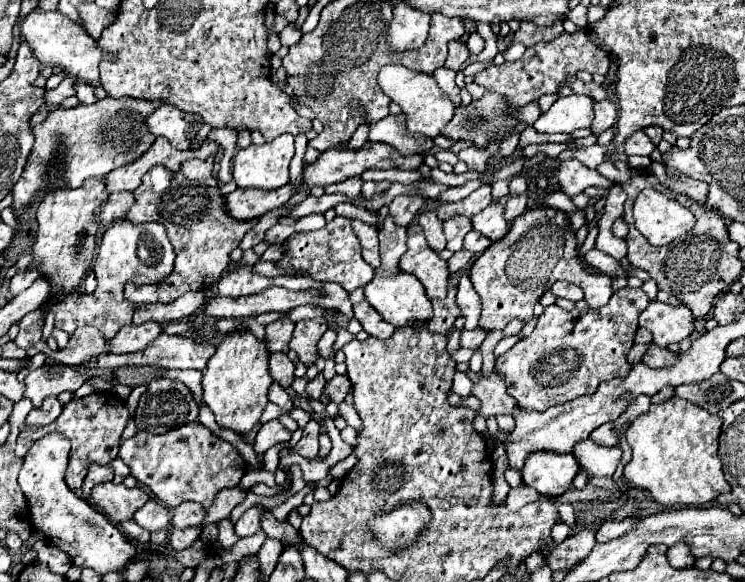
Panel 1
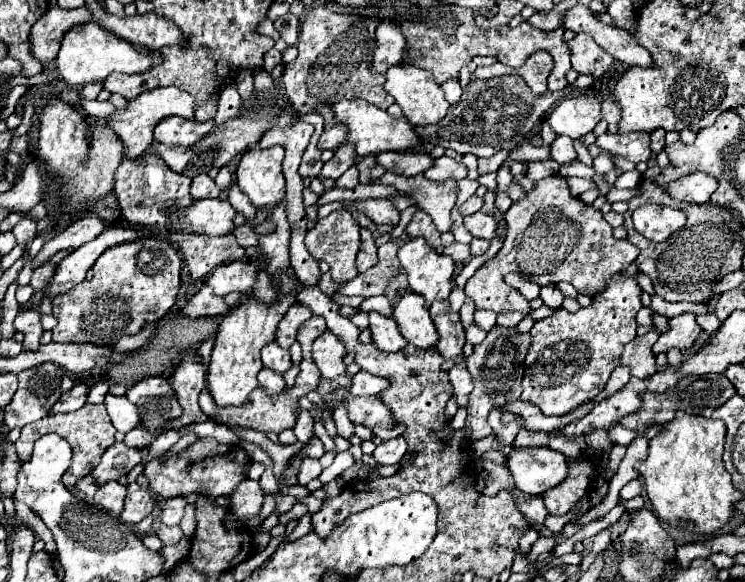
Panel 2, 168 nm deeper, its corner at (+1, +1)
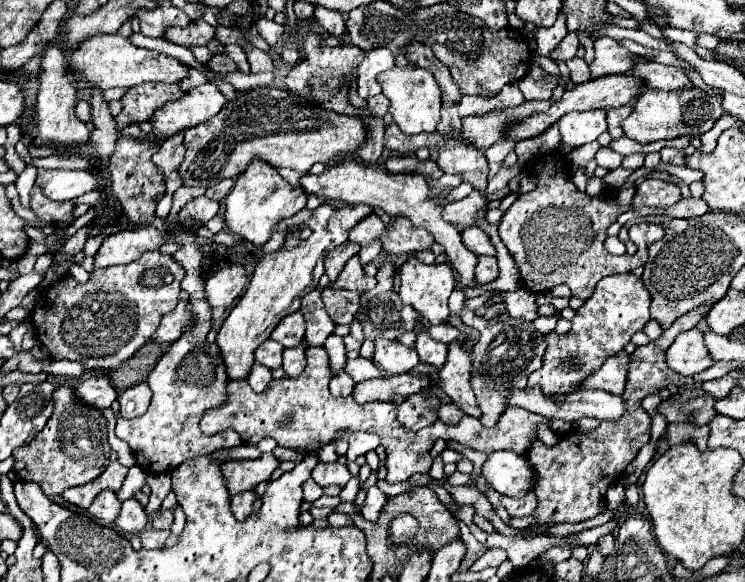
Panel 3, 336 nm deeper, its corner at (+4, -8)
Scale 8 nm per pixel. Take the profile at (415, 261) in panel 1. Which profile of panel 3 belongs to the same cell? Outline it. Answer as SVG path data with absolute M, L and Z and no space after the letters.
M415 256L407 258L401 268L399 268L399 296L403 304L413 306L421 316L425 316L429 320L429 324L443 324L449 318L449 308L447 308L447 300L449 294L455 288L455 276L449 264L433 264L427 266L423 262L419 262Z

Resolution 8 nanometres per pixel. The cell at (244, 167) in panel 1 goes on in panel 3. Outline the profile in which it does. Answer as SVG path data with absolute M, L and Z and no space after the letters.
M253 160L235 180L233 190L225 198L225 226L243 240L263 246L275 232L277 224L305 208L305 202L307 194L301 188L293 188L289 182L285 182L277 168L271 168L271 164L265 164L263 160Z

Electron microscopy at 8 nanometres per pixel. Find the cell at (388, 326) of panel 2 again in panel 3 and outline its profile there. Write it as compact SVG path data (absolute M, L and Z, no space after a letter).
M379 336L379 338L375 338L373 362L387 376L395 376L395 374L409 372L409 368L413 368L419 362L419 356L413 348L403 346L397 340L385 340Z

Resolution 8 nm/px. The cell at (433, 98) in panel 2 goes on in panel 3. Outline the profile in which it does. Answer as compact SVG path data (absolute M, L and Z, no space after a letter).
M413 66L413 68L391 68L381 72L377 76L383 94L389 98L391 106L389 112L395 120L395 124L401 128L403 134L421 134L421 132L433 132L439 124L439 110L441 110L441 90L433 78L433 74L425 68Z

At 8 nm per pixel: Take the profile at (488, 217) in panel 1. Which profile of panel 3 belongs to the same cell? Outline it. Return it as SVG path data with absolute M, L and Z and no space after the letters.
M469 226L469 228L465 228L465 230L461 232L461 236L463 236L463 244L465 244L471 252L475 252L477 256L479 256L479 254L495 256L495 248L493 248L489 236L487 236L479 226Z

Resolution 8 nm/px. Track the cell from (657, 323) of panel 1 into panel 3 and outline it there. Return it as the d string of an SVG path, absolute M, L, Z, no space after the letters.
M691 328L687 332L681 332L675 342L665 352L665 362L671 370L675 370L681 376L693 376L701 370L709 368L713 364L705 344L703 334L699 328Z

